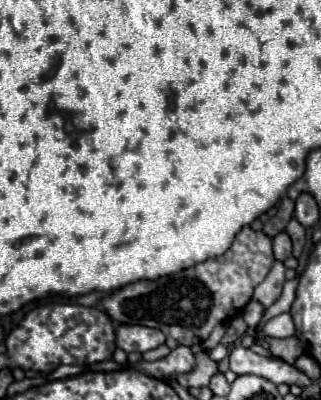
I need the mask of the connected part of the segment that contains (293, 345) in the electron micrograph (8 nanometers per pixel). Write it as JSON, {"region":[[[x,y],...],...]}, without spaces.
{"region":[[[296,336],[282,338],[282,340],[278,340],[278,338],[266,338],[266,344],[268,344],[270,352],[276,358],[280,358],[280,360],[284,360],[288,364],[294,364],[296,358],[304,354],[304,348],[302,348],[302,344],[298,342]]]}

